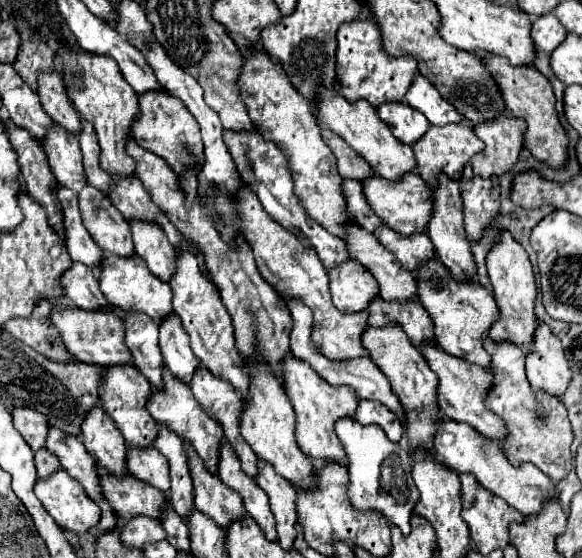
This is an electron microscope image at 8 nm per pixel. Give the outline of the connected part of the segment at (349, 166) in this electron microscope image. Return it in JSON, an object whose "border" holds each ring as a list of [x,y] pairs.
{"border":[[[324,129],[322,131],[322,139],[332,149],[332,153],[336,155],[338,171],[340,171],[340,175],[344,179],[364,181],[364,179],[374,175],[372,167],[354,149],[348,149],[348,143],[342,137],[336,137],[336,133],[332,133],[330,129]]]}

